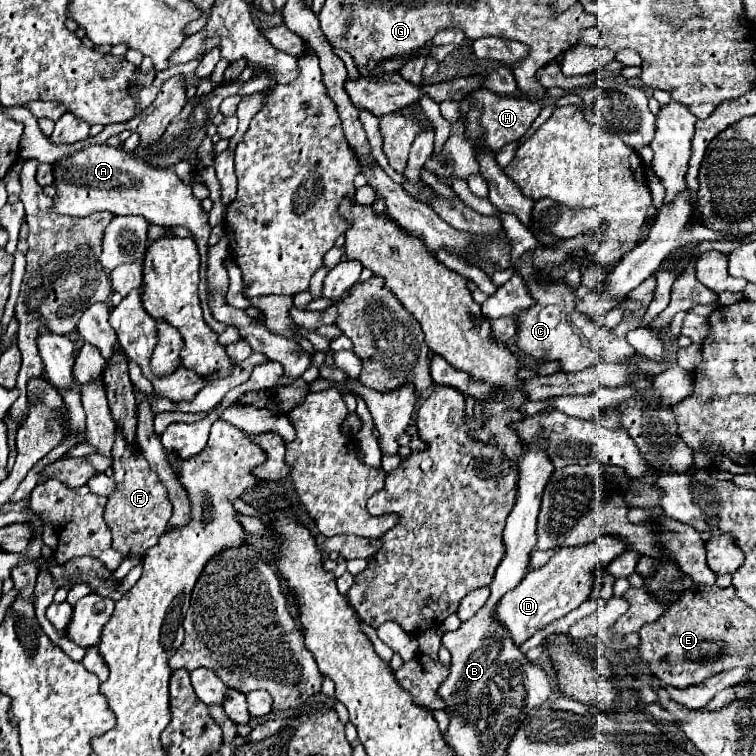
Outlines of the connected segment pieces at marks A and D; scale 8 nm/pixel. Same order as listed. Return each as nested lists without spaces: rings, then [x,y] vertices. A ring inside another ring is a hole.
[[[87,145],[81,151],[75,151],[67,157],[53,161],[53,173],[55,173],[53,187],[57,189],[53,211],[57,211],[57,213],[87,217],[97,211],[109,211],[113,215],[143,215],[153,225],[163,225],[163,227],[183,225],[183,227],[187,227],[199,245],[202,264],[200,264],[198,292],[203,317],[215,333],[223,333],[227,329],[223,323],[213,319],[208,306],[207,241],[211,235],[211,227],[207,225],[207,213],[201,209],[201,201],[193,197],[191,187],[185,185],[173,169],[169,169],[169,167],[155,169],[151,165],[145,165],[141,159],[137,159],[131,151],[125,151],[123,147]]]
[[[605,535],[599,541],[589,543],[585,547],[563,547],[549,559],[545,567],[529,571],[523,577],[523,581],[499,601],[497,607],[497,617],[509,629],[515,645],[521,645],[535,631],[553,623],[555,619],[561,619],[569,611],[577,609],[583,601],[587,601],[595,587],[595,571],[611,563],[623,551],[623,539]]]

